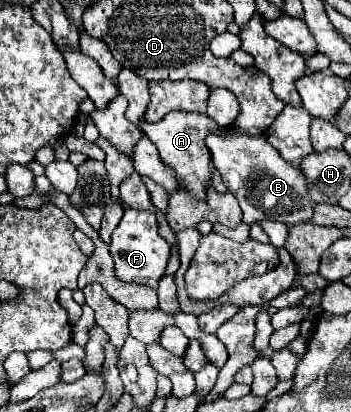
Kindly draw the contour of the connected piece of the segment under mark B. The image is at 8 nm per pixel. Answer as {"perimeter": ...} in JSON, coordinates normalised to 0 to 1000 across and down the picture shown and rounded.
{"perimeter":[[[652,308],[652,328],[641,333],[595,328],[590,357],[635,444],[675,478],[692,532],[789,532],[812,546],[840,546],[892,527],[892,488],[880,483],[869,425],[858,425],[852,405],[818,396],[755,333],[675,328],[664,308]]]}

